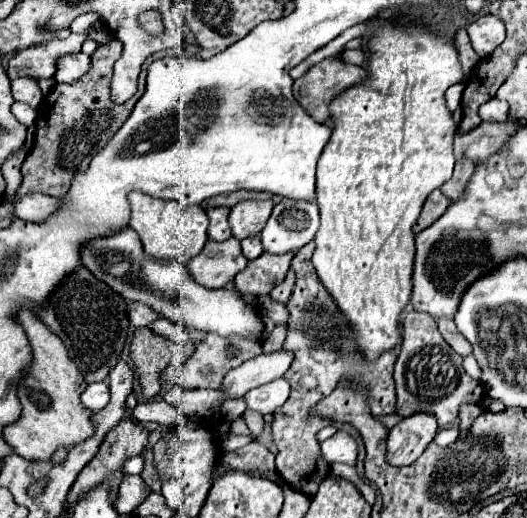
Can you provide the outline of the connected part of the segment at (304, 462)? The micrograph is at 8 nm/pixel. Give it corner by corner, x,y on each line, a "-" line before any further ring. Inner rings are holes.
308,242
294,256
294,262
292,262
292,270
296,272
296,286
286,304
290,318
286,324
288,332
282,346
282,350
288,350
294,354
294,362
284,374
284,378
290,382
292,392
286,404
274,410
274,420
272,420
272,440
278,448
278,454
276,454
278,472
288,484
292,484
294,490
306,494
310,500
314,498
322,480
330,474
330,464
324,462
324,458
320,458
320,444
316,440
316,434
324,426
332,424
330,420
316,416
312,412
312,406
322,398
326,398
336,388
342,376
354,374
358,378
364,378
368,386
368,398
370,398
374,416
394,412
396,392
393,370
394,362
398,358
396,350
388,350
380,354
380,358
366,362
364,354
356,352
358,346
354,344
354,330
344,318
344,314
338,310
336,302
330,298
324,284
320,282
312,266
312,254
314,254
314,242

